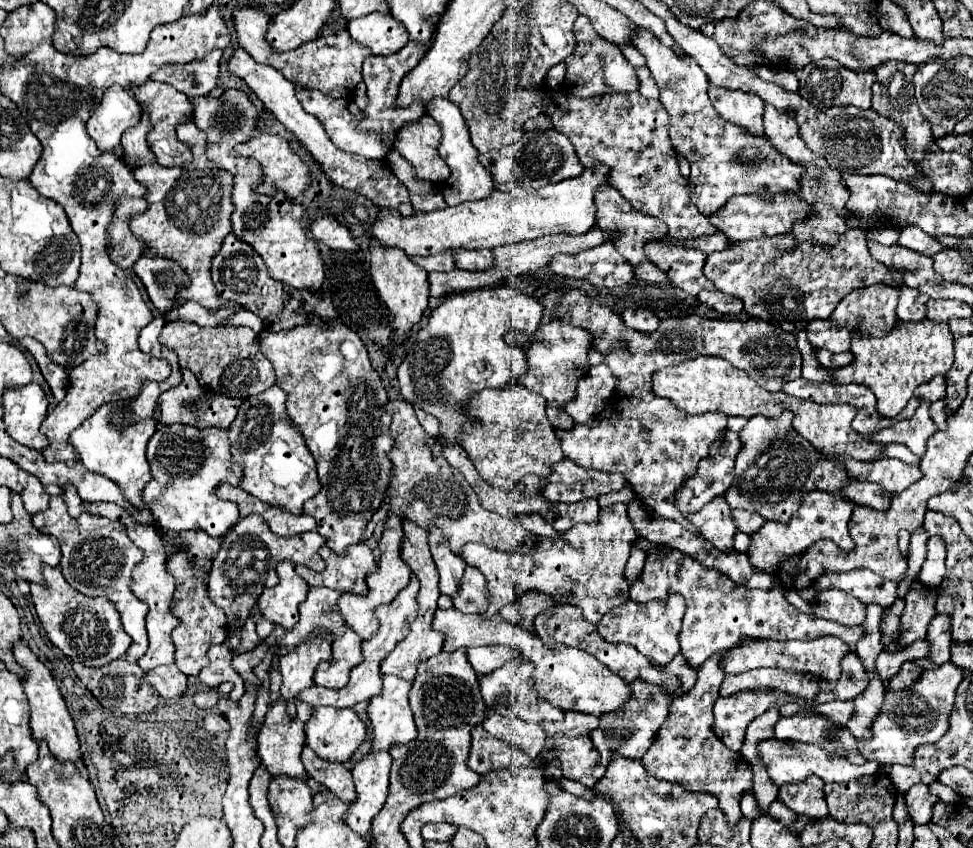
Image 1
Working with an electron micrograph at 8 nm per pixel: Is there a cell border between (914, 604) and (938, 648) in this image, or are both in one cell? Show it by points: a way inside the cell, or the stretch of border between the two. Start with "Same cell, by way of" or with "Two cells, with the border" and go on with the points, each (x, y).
Two cells, with the border (926, 639), (926, 631), (928, 630), (929, 622), (937, 614)

